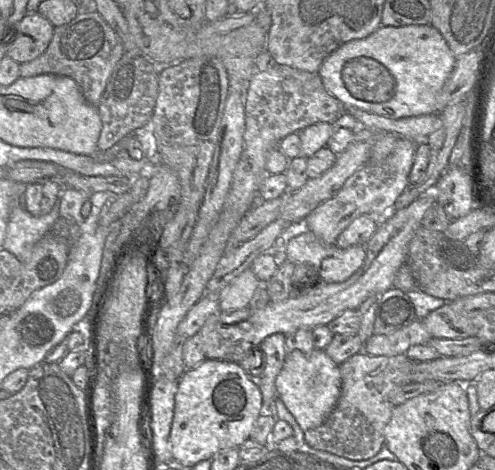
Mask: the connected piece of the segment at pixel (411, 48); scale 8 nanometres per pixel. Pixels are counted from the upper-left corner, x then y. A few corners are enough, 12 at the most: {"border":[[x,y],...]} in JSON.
{"border":[[429,25],[380,26],[321,64],[345,107],[437,114],[457,57]]}

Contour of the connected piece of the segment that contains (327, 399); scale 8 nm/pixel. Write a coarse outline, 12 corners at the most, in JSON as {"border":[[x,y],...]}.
{"border":[[321,349],[288,353],[277,397],[307,431],[341,394],[339,365]]}

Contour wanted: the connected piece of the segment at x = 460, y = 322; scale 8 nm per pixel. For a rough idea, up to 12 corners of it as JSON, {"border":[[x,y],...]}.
{"border":[[449,303],[422,322],[432,338],[464,339],[477,332]]}

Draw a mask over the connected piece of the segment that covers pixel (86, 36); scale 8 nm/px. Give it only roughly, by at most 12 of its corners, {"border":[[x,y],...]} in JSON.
{"border":[[98,11],[54,27],[20,77],[71,77],[97,108],[123,52]]}

